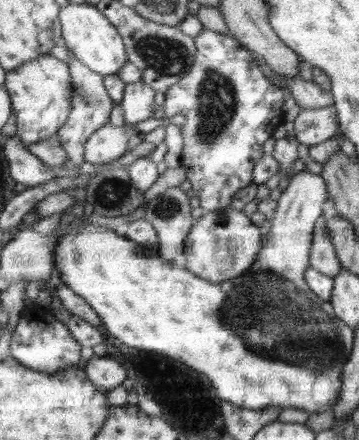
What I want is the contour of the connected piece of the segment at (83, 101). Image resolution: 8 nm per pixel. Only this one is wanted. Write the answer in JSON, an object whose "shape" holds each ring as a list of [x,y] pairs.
{"shape":[[[68,50],[68,71],[70,71],[70,79],[72,79],[72,108],[68,112],[66,122],[60,126],[55,137],[61,143],[62,150],[65,152],[67,160],[59,170],[66,170],[66,177],[76,178],[81,175],[80,167],[84,160],[84,145],[92,136],[94,131],[98,131],[100,127],[109,123],[112,109],[115,102],[108,96],[106,88],[104,88],[104,76],[100,73],[92,71],[84,63],[80,62],[72,51]]]}

